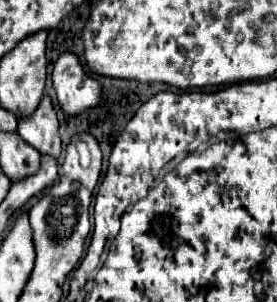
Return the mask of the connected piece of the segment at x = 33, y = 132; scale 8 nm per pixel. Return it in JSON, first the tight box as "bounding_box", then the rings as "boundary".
{"bounding_box":[17,95,61,159],"boundary":[[[45,95],[43,103],[37,107],[37,111],[35,111],[35,115],[31,115],[31,119],[19,119],[17,133],[41,155],[59,159],[61,139],[59,139],[57,127],[59,127],[57,115],[53,111],[51,99]]]}

